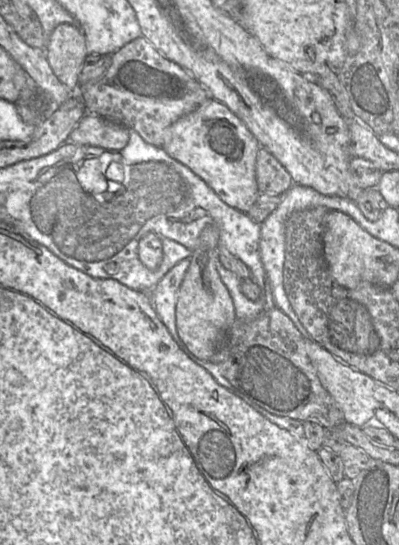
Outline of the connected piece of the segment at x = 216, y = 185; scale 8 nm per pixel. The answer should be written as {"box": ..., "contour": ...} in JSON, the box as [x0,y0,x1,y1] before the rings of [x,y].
{"box":[159,98,261,213],"contour":[[[212,98],[209,99],[196,110],[179,118],[173,124],[167,127],[163,132],[163,144],[159,147],[167,152],[167,154],[170,155],[172,158],[191,169],[218,195],[218,197],[223,202],[234,209],[237,209],[243,213],[247,213],[260,195],[256,182],[256,159],[261,147],[253,134],[248,130],[246,125],[227,106],[217,100],[214,100]]]}

